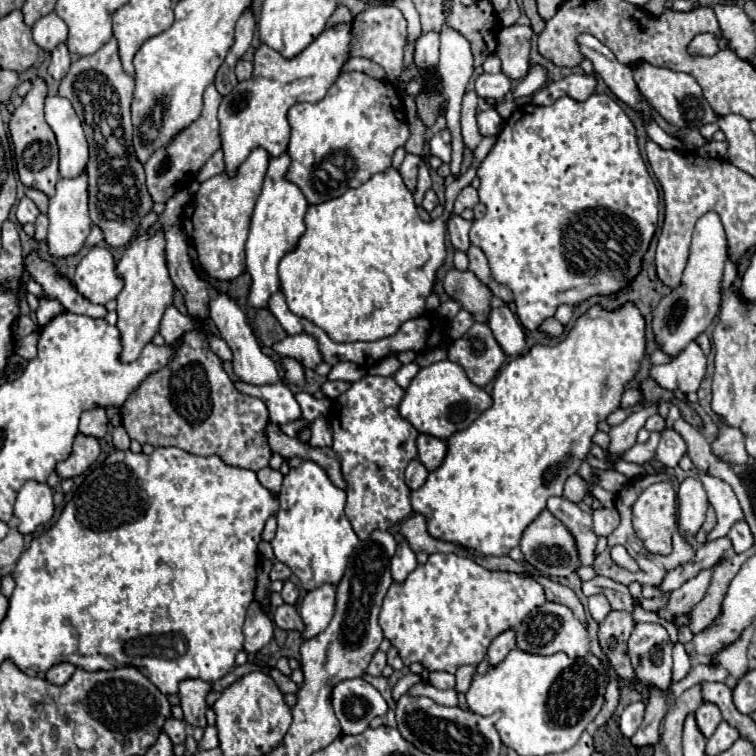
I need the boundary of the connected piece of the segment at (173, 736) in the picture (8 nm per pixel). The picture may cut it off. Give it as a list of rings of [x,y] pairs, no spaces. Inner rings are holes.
[[[168,718],[164,724],[164,734],[168,734],[172,744],[184,744],[184,738],[186,738],[184,728],[186,728],[184,722],[180,722],[176,718]]]

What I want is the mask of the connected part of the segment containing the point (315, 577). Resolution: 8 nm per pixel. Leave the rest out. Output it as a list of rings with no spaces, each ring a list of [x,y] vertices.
[[[306,460],[284,476],[278,500],[278,530],[270,542],[276,560],[284,562],[306,590],[320,584],[338,584],[344,576],[348,556],[360,542],[344,514],[346,492],[336,488],[316,462]]]

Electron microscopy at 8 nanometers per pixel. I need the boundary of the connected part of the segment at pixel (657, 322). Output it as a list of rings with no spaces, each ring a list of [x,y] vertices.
[[[708,212],[704,214],[694,228],[692,234],[692,246],[690,246],[690,258],[682,276],[682,284],[672,290],[666,298],[658,302],[652,314],[652,330],[654,330],[654,342],[658,348],[674,358],[680,354],[690,340],[694,340],[698,334],[706,330],[706,326],[712,322],[720,308],[720,282],[724,272],[724,262],[728,260],[728,240],[724,234],[724,226],[718,218],[718,214]]]

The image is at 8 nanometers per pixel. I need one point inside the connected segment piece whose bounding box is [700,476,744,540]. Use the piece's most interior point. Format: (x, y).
(720, 495)

